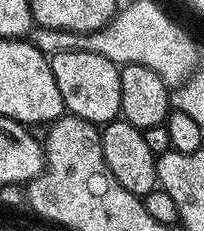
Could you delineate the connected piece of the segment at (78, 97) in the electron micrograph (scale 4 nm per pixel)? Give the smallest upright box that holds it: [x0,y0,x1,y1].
[49,50,121,126]

